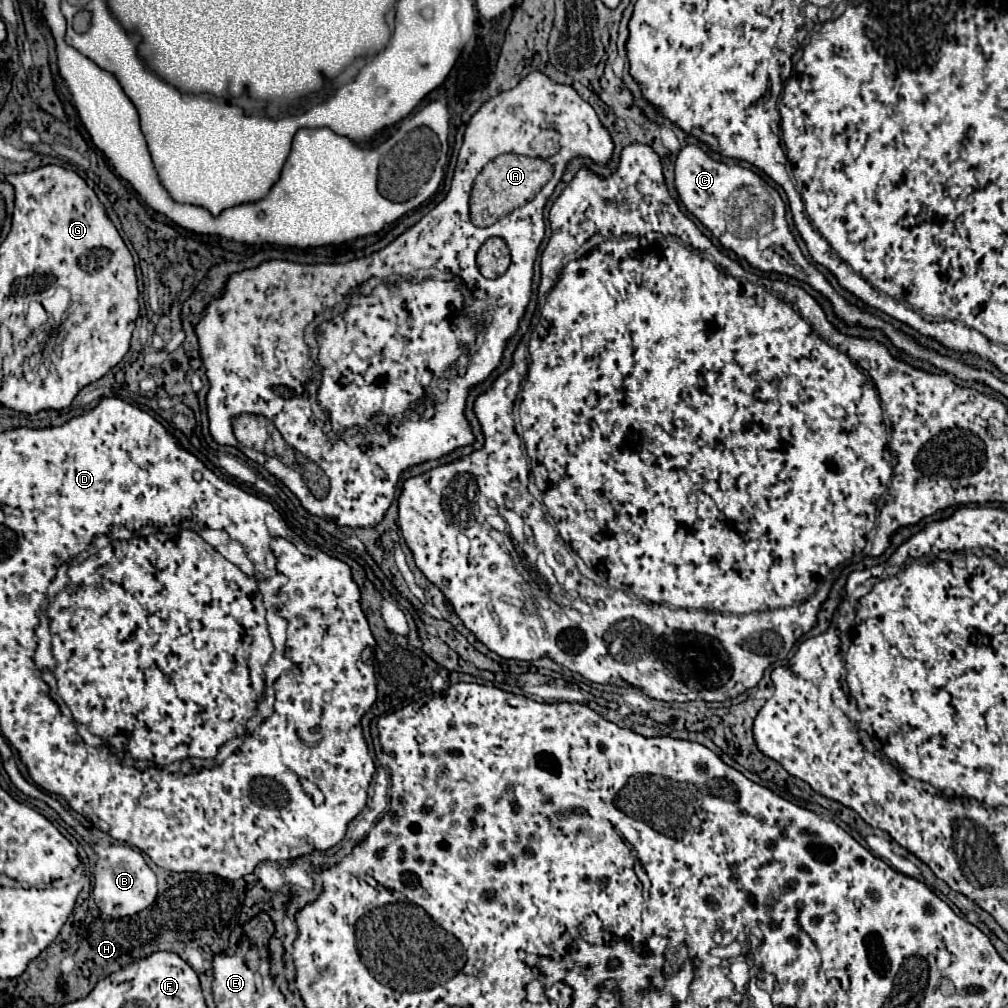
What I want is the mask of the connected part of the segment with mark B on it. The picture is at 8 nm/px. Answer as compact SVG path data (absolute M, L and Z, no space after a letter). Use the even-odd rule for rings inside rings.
M111 844L111 846L93 846L99 854L99 860L95 864L95 886L93 886L93 898L101 912L121 918L121 916L133 916L147 906L155 902L157 896L157 876L143 860L141 852L125 846L125 844Z

